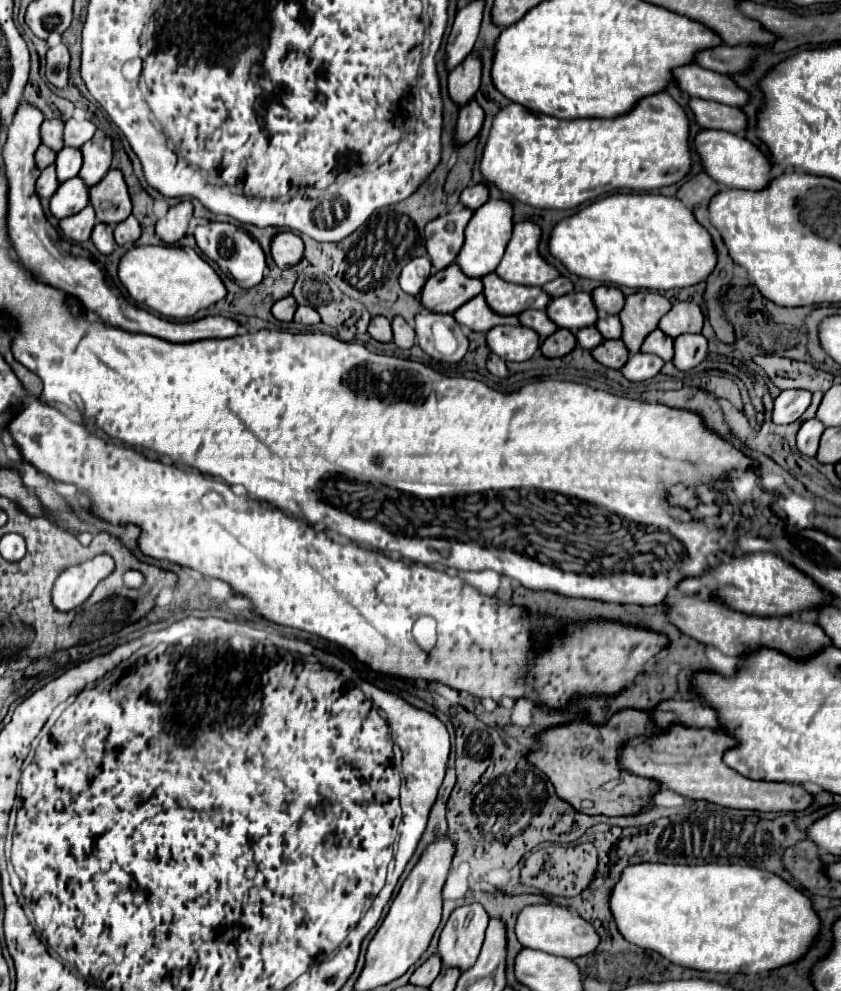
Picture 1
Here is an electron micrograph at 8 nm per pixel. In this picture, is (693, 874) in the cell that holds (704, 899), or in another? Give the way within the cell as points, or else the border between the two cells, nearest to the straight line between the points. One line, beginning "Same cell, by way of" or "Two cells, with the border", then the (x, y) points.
Same cell, by way of (695, 888)

